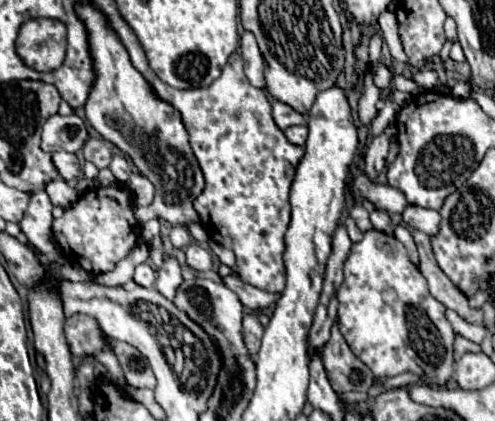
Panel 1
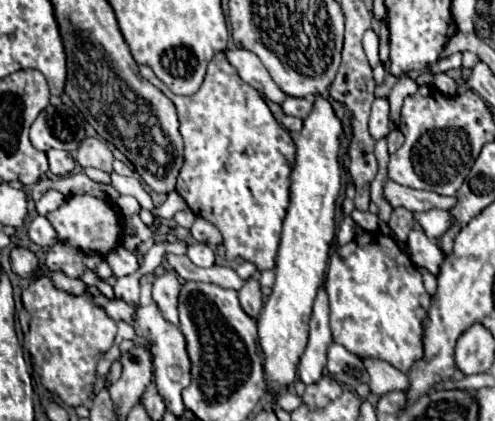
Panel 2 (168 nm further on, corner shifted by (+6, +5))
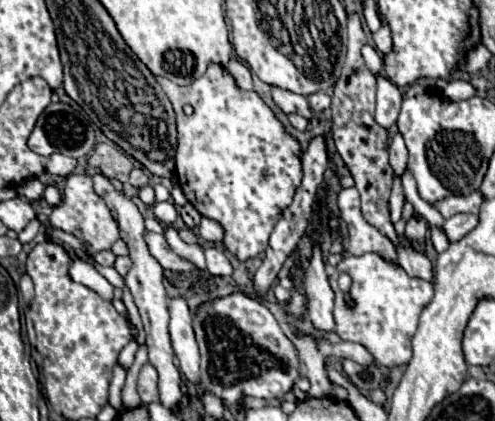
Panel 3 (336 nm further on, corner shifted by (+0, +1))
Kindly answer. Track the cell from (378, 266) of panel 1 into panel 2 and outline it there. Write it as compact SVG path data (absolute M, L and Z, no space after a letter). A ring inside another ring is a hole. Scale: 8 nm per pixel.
M364 232L350 244L334 248L326 272L326 292L330 298L330 330L336 344L342 344L360 358L372 356L390 362L400 372L408 372L410 366L422 356L422 320L430 308L430 294L424 290L422 276L414 262L388 238L388 248L380 244L380 232Z

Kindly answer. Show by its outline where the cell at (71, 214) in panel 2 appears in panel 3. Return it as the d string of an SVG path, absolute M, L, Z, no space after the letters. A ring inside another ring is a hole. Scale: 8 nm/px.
M70 174L66 178L66 188L62 192L60 204L52 208L52 212L48 216L48 224L84 240L92 254L96 254L100 250L110 250L110 246L120 238L118 236L118 224L114 222L106 202L94 192L92 178L86 176L86 174L84 176Z

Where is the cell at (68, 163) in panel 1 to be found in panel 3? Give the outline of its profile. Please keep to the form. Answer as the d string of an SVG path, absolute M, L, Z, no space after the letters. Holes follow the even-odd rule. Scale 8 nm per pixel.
M52 154L50 156L50 162L48 162L48 172L54 174L54 176L62 176L66 178L74 168L76 168L76 160L70 158L70 156L64 156L64 154Z

